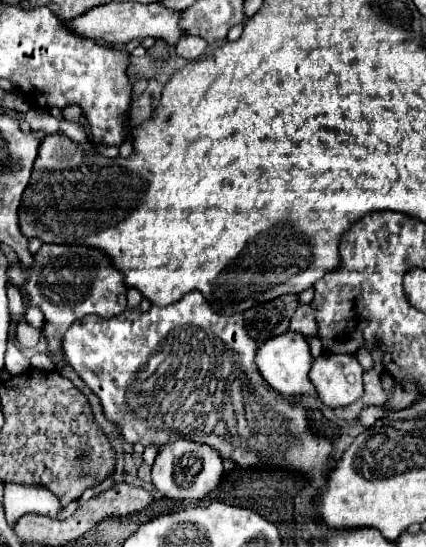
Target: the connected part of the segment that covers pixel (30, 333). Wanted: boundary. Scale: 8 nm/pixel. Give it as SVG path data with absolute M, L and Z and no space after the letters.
M25 317L17 323L17 341L19 341L19 345L21 345L23 349L35 347L37 341L39 341L39 337L41 337L41 331L35 329L35 327L31 327L31 325L25 321Z

